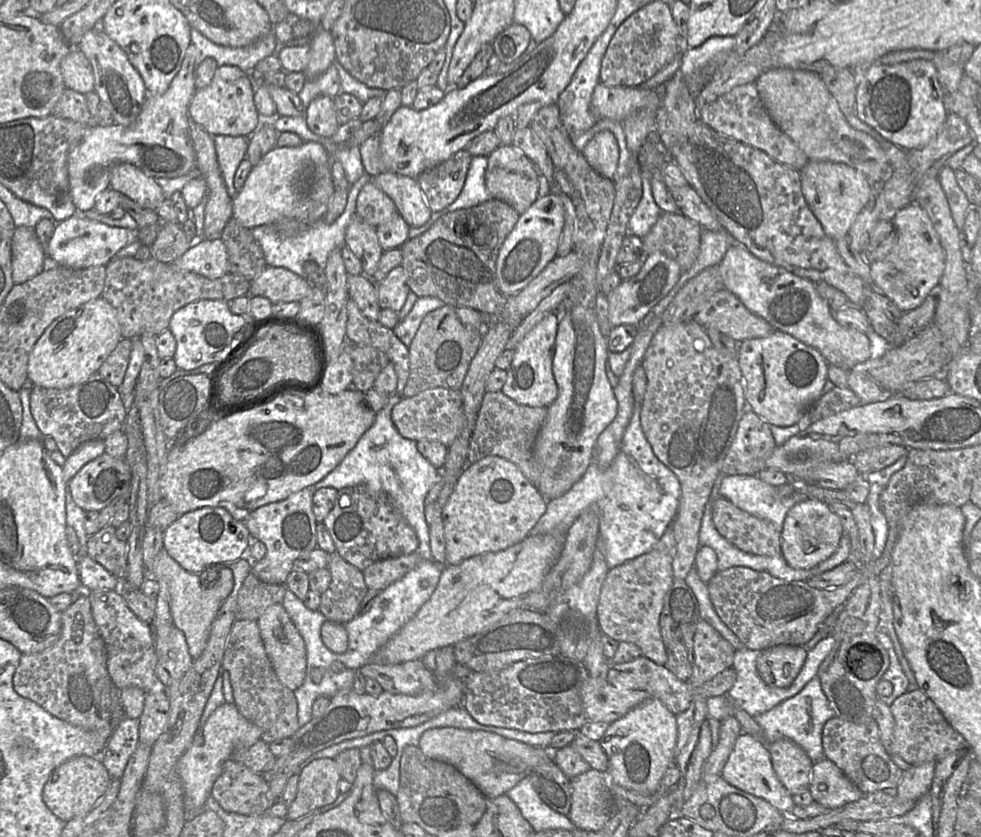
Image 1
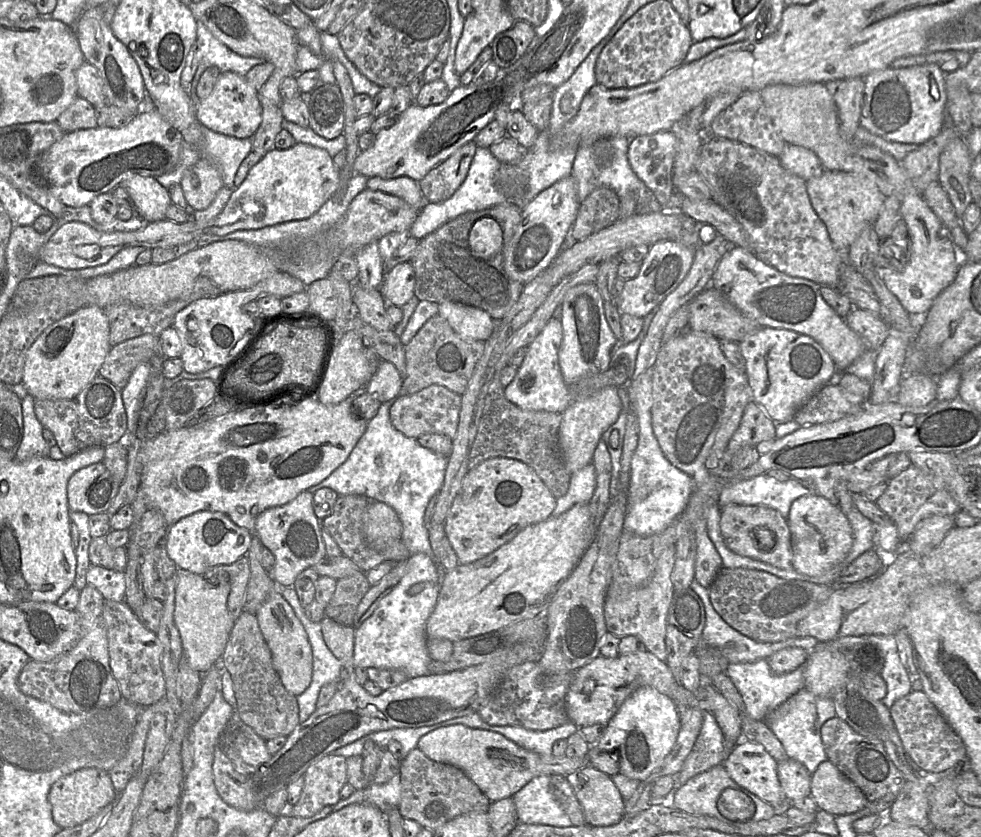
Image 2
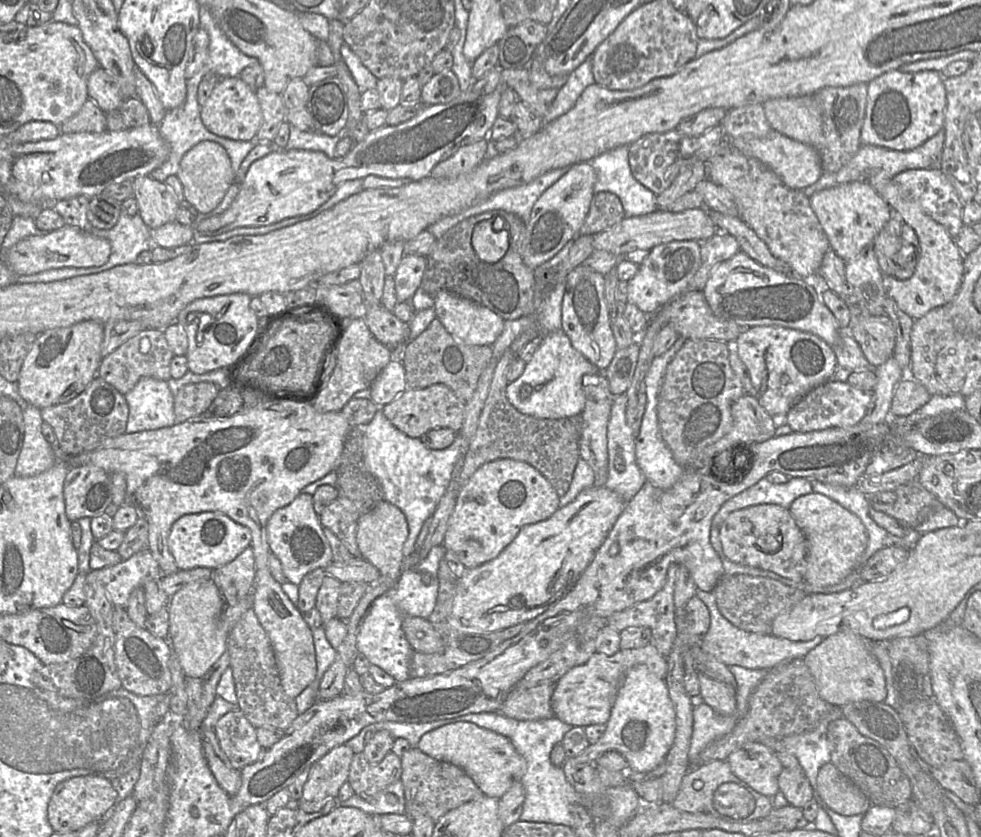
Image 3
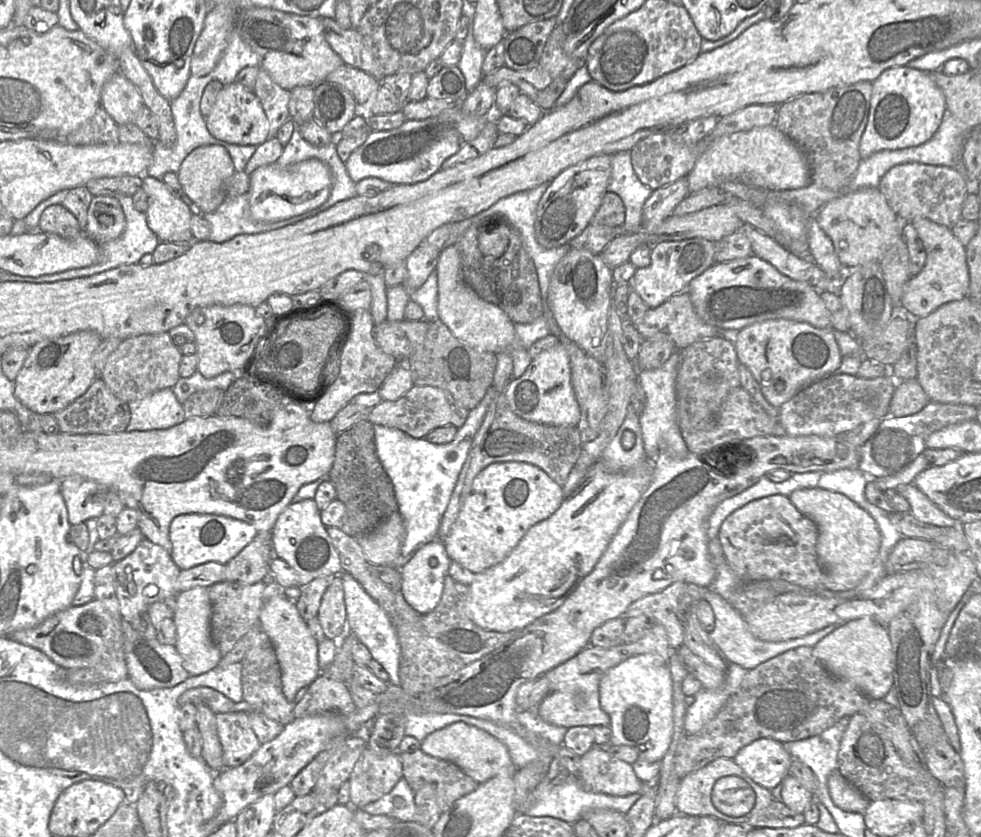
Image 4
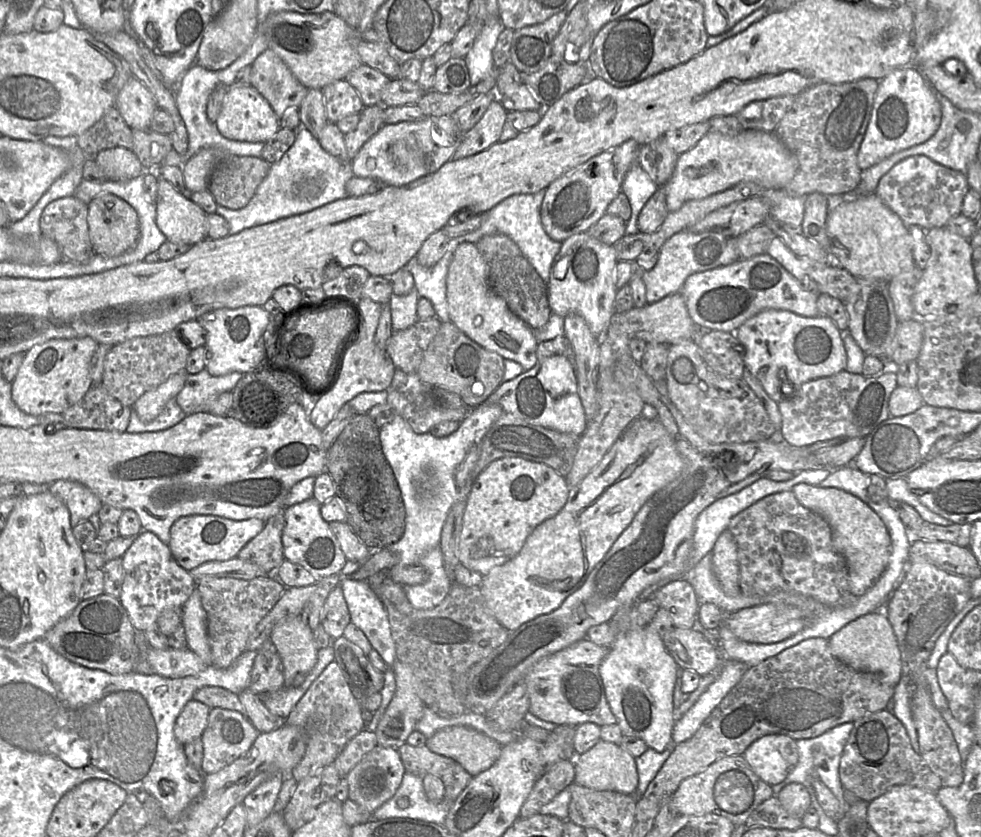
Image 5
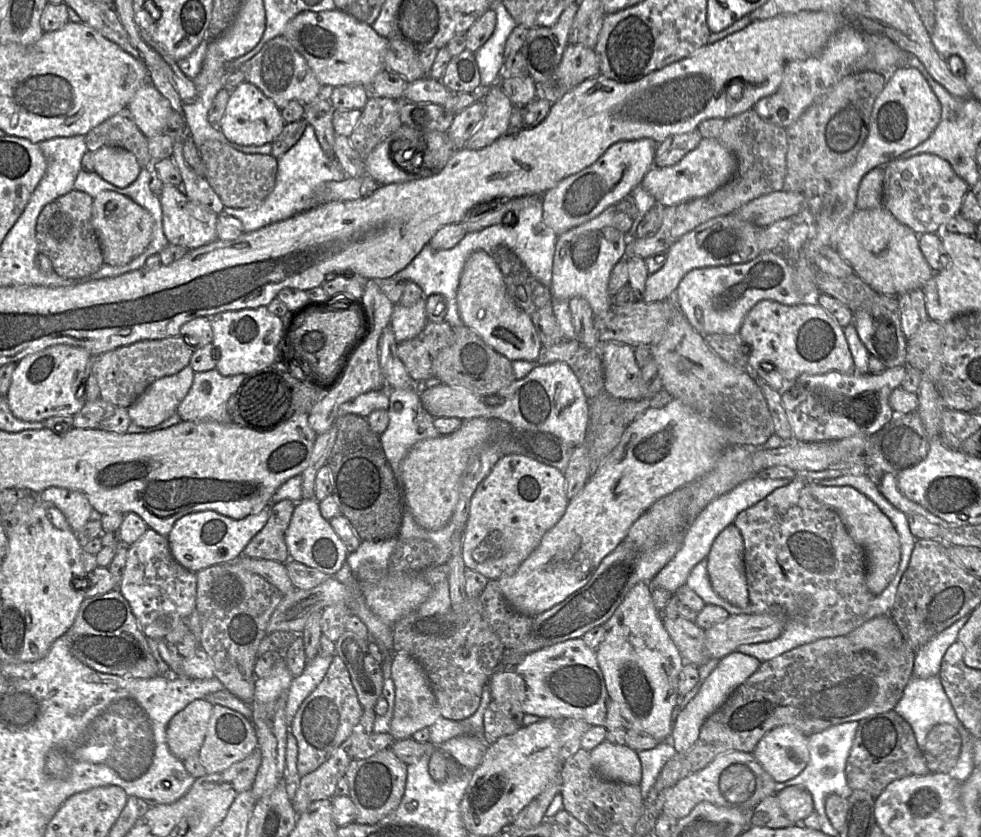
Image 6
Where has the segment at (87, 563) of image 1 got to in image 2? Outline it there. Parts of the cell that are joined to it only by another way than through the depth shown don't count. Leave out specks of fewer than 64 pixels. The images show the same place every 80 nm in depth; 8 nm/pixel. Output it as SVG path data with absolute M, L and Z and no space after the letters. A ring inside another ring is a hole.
M90 565L86 574L86 582L95 587L105 600L125 600L126 582L124 572Z

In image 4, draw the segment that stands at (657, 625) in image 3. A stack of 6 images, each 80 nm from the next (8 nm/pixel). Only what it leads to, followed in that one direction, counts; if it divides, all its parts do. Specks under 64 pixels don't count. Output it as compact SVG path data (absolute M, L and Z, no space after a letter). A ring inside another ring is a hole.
M675 582L664 590L647 595L632 603L622 618L646 616L653 625L664 627L671 651L676 651L684 640L684 627L678 617L678 606L686 584Z

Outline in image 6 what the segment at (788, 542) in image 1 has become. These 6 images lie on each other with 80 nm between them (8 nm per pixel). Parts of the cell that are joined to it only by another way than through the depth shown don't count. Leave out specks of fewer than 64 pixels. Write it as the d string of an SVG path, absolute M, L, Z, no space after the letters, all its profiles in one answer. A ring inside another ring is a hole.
M809 481L811 494L835 510L851 537L865 550L866 585L875 596L880 594L897 573L901 546L899 535L890 519L865 495L849 486L825 487Z

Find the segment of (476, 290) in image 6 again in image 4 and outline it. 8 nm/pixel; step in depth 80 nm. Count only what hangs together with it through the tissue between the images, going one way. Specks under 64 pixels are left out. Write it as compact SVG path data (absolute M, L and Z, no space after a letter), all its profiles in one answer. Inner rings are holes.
M458 248L442 249L436 266L438 279L438 315L451 333L460 341L480 352L499 354L509 352L513 360L512 379L522 376L533 359L528 349L516 347L515 323L498 306L483 300L465 283Z

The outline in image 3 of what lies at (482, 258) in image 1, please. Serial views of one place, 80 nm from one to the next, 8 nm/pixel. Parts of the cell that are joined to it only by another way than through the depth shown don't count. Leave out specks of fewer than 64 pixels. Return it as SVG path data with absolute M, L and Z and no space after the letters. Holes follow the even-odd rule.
M504 210L487 211L468 217L450 228L441 237L437 238L427 259L427 265L423 274L420 289L435 296L439 291L447 291L462 298L478 303L504 320L517 320L521 317L533 315L535 308L535 272L529 268L520 255L520 246L525 234L525 223L517 215ZM502 217L509 225L509 247L506 254L496 263L489 264L479 259L472 247L472 233L474 227L481 221L487 221L491 218Z

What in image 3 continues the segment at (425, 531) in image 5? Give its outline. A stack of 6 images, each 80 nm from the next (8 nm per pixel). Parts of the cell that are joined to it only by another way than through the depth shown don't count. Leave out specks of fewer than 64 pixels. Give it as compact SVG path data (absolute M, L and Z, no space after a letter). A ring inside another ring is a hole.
M379 407L372 421L363 428L363 437L365 465L379 481L383 491L383 500L397 507L406 518L408 535L402 548L402 554L406 558L412 553L424 522L431 518L438 502L444 495L451 480L453 469L466 453L468 445L465 438L457 433L454 442L448 448L443 450L430 449L420 439L410 438L394 427L384 415L382 407Z

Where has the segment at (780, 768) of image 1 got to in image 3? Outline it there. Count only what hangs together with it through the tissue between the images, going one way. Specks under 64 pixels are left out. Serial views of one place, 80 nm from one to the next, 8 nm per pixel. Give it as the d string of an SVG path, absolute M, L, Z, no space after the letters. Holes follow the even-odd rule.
M784 768L779 777L779 788L789 805L803 808L814 799L814 791L804 771Z

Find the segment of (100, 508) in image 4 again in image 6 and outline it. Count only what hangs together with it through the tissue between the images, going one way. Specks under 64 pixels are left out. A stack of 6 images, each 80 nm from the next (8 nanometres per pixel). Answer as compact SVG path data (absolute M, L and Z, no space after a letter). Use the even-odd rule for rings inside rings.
M50 487L40 492L39 499L57 507L65 515L74 532L79 531L90 520L93 507L80 491Z

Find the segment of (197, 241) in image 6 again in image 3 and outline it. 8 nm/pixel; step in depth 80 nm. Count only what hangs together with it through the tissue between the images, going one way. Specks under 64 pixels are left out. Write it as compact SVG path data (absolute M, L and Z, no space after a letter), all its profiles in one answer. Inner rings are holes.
M147 175L134 178L132 183L139 215L151 230L175 221L181 204L164 182Z

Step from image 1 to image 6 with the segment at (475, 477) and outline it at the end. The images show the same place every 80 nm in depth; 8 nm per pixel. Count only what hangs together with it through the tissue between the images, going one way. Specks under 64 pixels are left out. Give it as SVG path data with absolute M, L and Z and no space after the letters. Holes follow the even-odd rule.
M503 455L477 486L471 498L461 550L465 567L488 580L499 580L514 574L539 546L544 534L561 519L568 502L565 477L557 468L524 455Z

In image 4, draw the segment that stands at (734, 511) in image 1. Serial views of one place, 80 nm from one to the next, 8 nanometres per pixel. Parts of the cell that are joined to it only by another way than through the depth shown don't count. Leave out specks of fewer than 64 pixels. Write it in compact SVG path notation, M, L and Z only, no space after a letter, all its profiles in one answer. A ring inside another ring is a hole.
M768 496L736 510L722 523L718 539L729 566L737 577L745 582L784 580L807 589L823 588L824 571L816 551L817 526L802 514L787 496Z

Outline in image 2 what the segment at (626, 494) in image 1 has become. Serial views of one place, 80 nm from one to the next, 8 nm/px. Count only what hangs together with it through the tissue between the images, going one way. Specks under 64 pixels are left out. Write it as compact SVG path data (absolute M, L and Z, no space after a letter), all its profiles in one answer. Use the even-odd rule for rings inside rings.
M647 370L636 379L632 378L627 386L631 410L638 419L639 434L637 447L631 460L623 530L640 537L658 534L676 521L684 511L690 495L694 491L692 478L670 463L662 452L653 432L650 411L652 405L650 405L649 398L651 372L651 370ZM592 464L573 473L566 494L556 500L551 517L558 517L577 504L589 503L595 487L596 472Z

